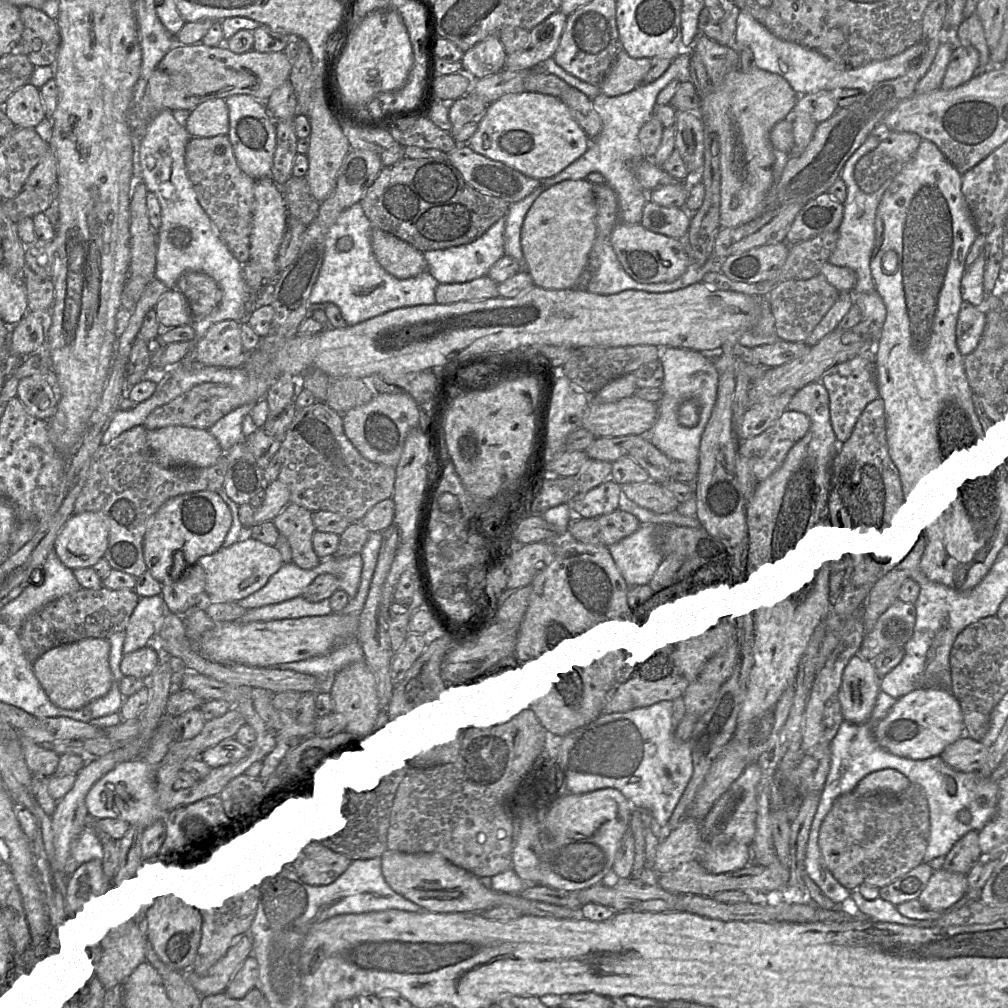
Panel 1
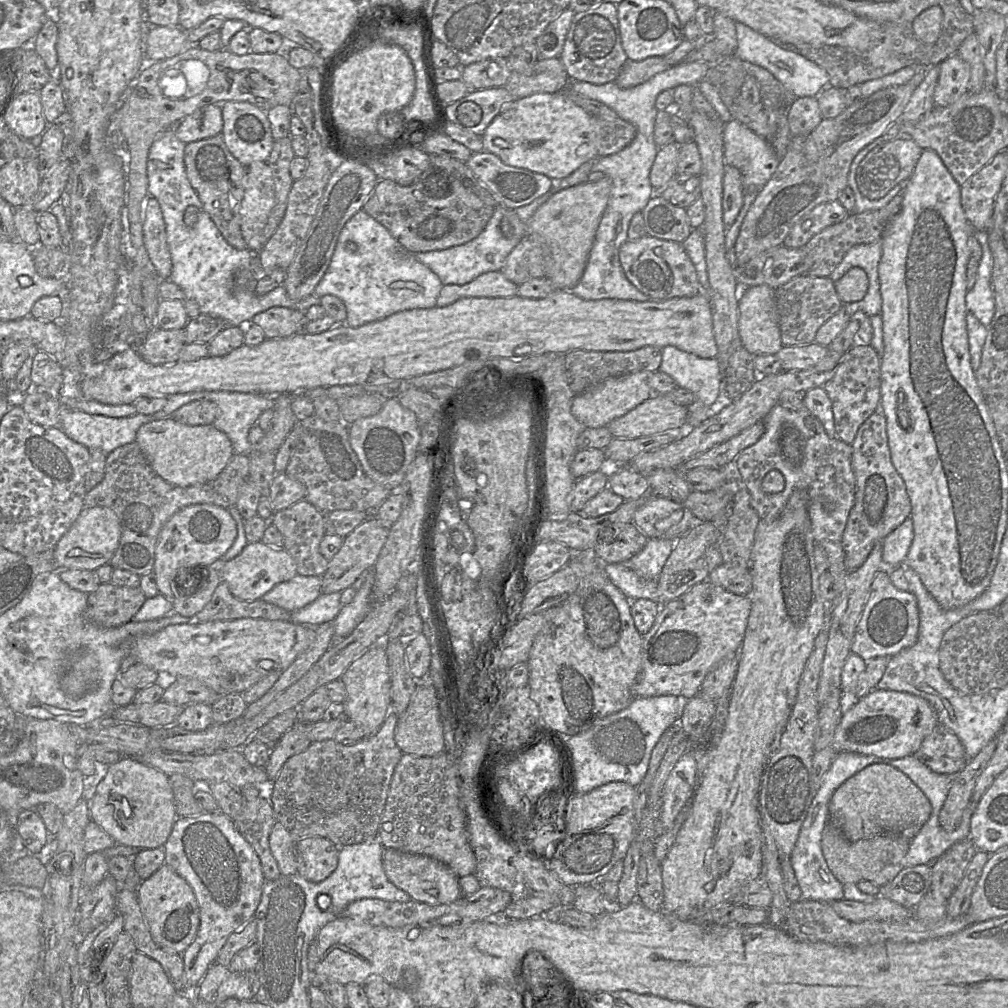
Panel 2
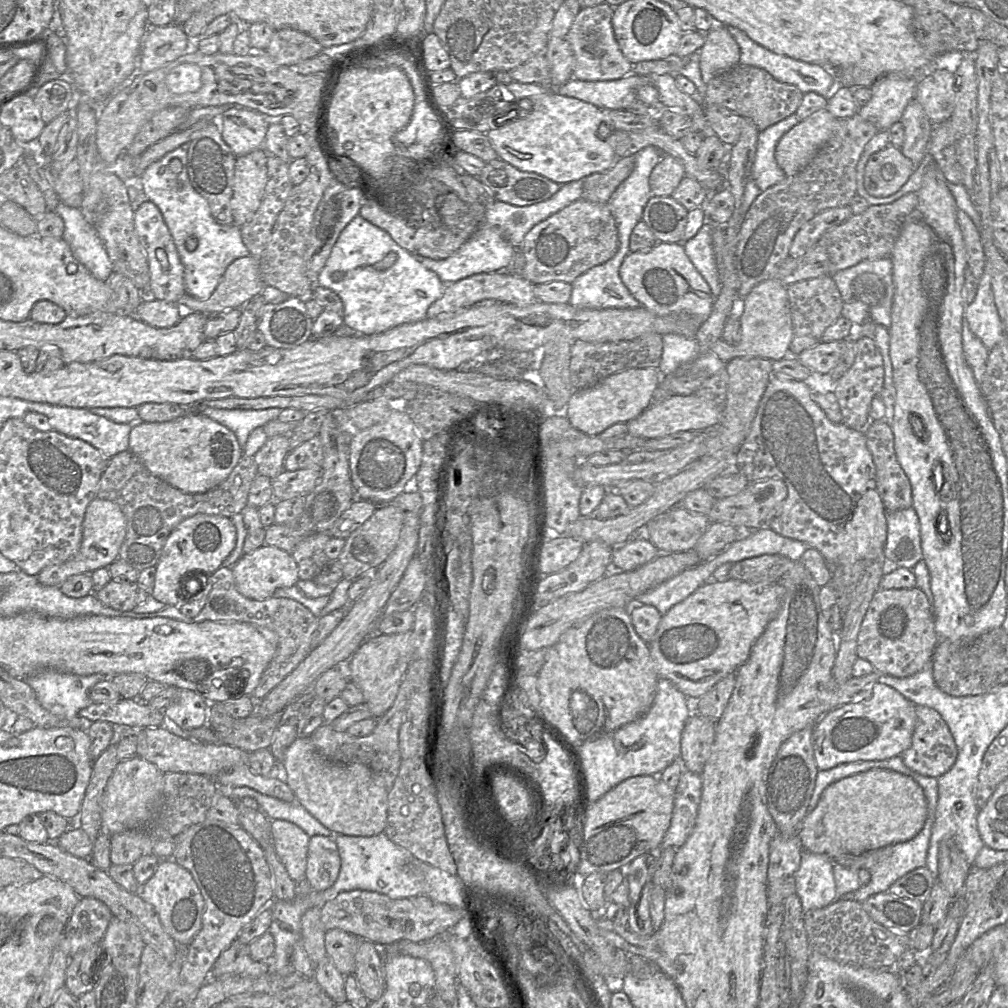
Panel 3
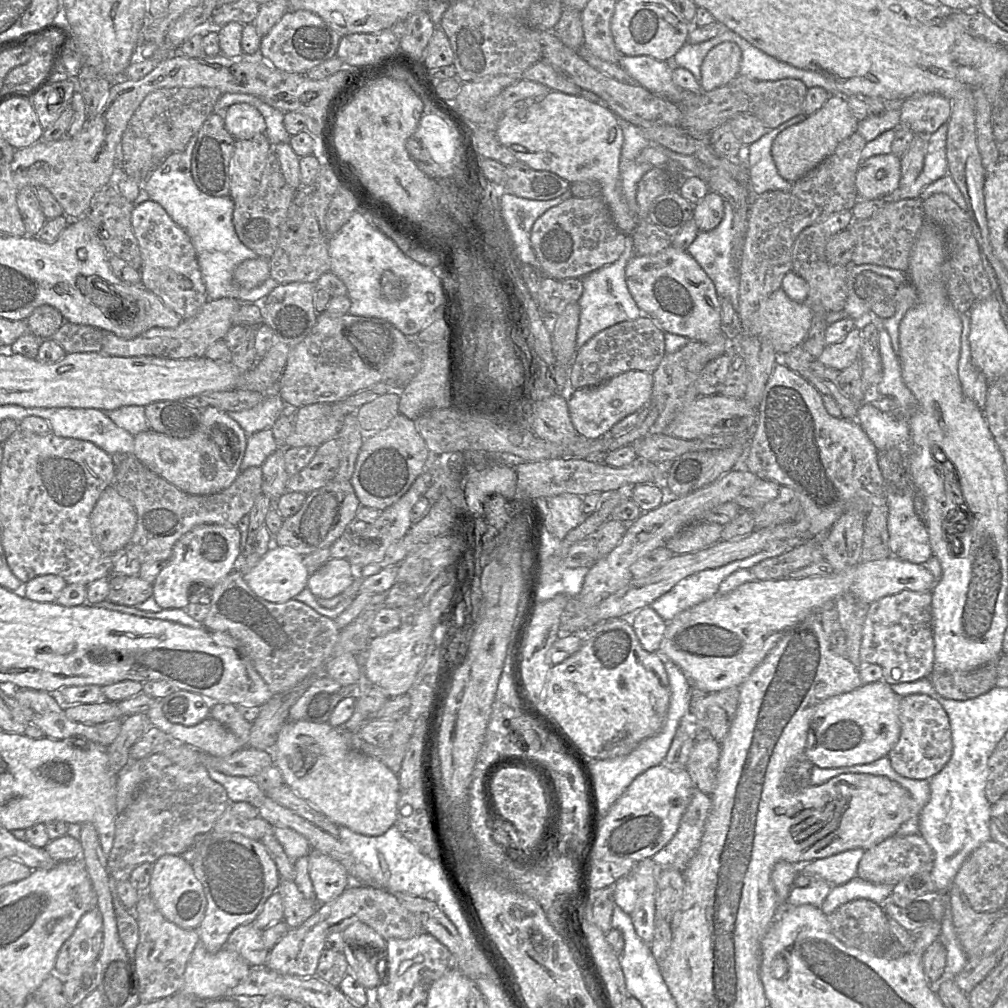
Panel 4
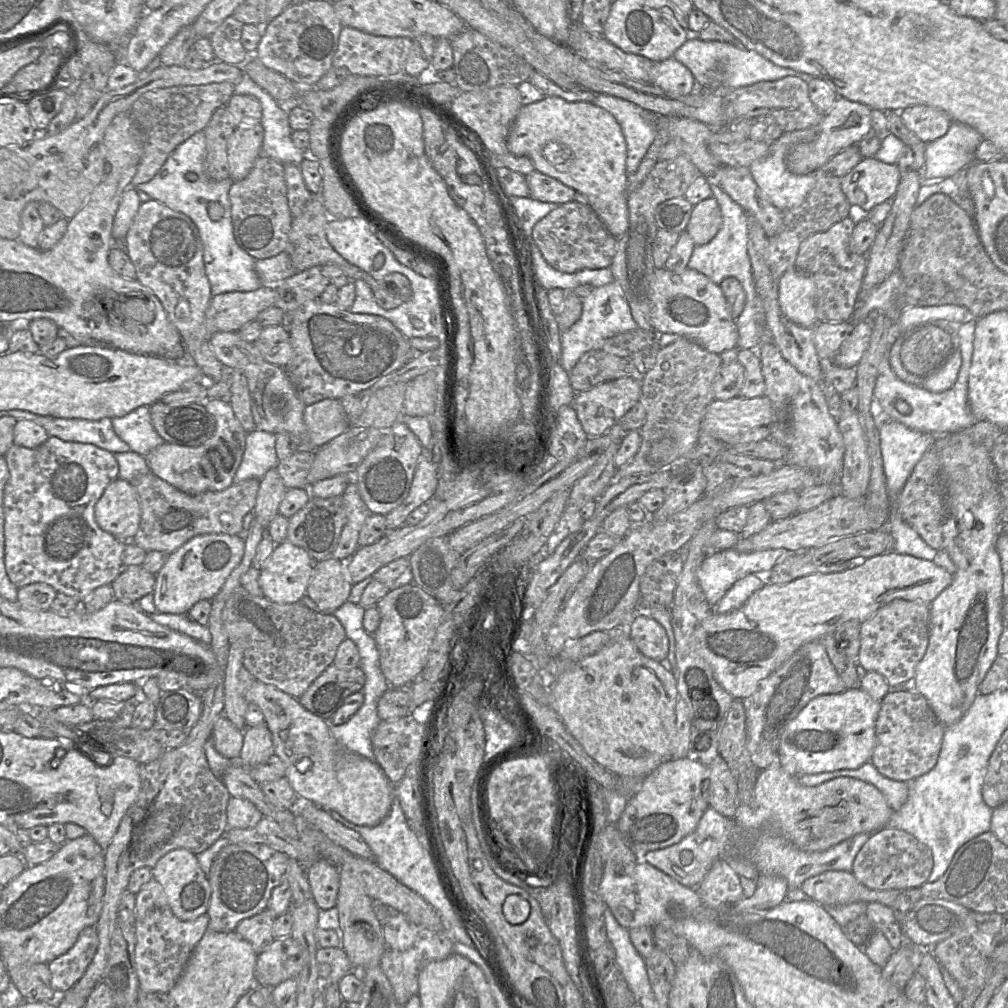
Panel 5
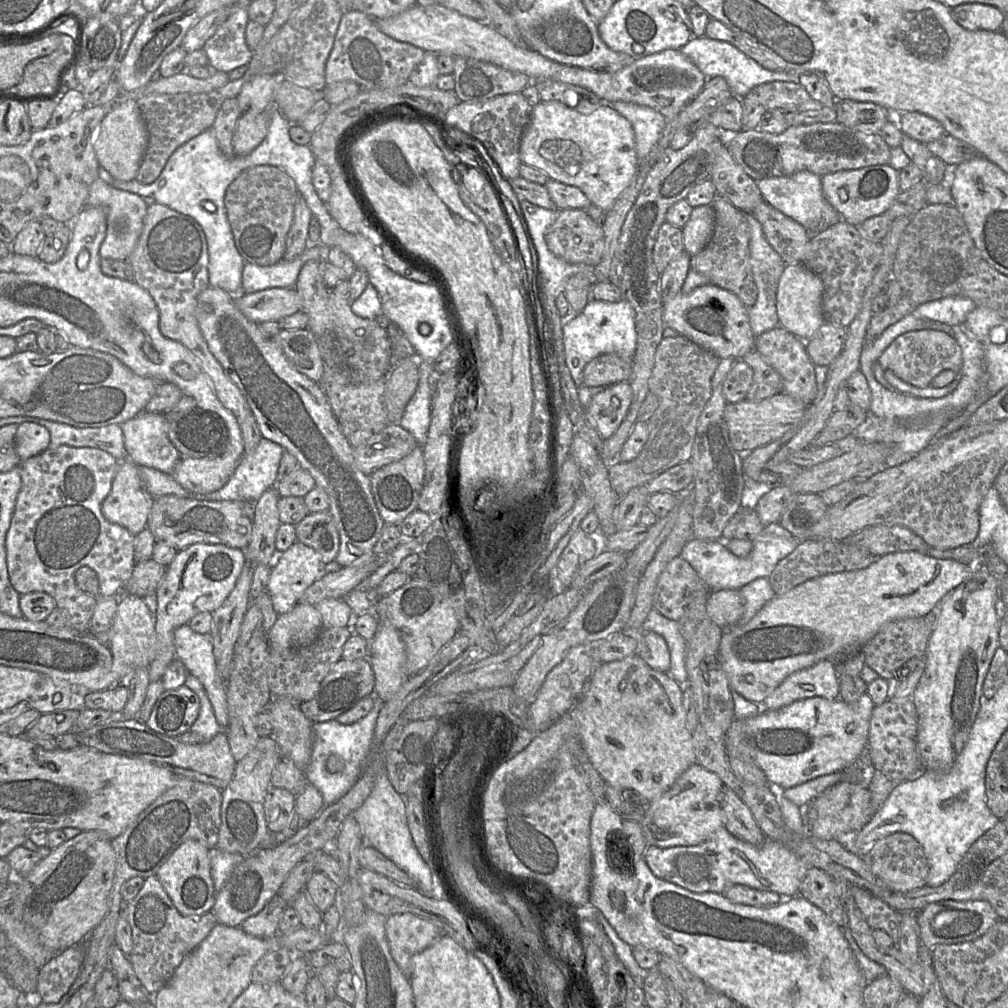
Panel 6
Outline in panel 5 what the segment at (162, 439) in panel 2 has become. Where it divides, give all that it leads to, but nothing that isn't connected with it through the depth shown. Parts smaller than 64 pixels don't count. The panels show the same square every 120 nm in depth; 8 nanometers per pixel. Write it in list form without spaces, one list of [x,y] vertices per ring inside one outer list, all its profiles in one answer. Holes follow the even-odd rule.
[[[213,399],[206,402],[204,408],[216,422],[215,431],[207,441],[196,447],[164,442],[145,457],[151,473],[188,495],[228,488],[233,483],[245,450],[247,432],[235,417],[229,402]]]

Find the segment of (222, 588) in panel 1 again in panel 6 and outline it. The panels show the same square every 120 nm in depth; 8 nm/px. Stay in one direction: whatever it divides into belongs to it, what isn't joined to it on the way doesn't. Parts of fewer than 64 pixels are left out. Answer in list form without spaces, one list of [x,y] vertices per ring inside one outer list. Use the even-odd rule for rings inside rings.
[[[296,541],[286,551],[279,553],[271,565],[271,571],[267,584],[273,607],[278,615],[285,614],[299,603],[303,593],[324,572],[324,565],[320,554],[309,546]]]

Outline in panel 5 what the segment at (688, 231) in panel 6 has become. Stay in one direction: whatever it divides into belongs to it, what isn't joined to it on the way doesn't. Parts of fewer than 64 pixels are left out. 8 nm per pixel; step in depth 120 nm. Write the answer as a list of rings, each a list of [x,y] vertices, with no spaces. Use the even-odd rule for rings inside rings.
[[[709,197],[693,206],[685,231],[695,245],[704,245],[712,240],[721,224],[719,205],[714,197]]]

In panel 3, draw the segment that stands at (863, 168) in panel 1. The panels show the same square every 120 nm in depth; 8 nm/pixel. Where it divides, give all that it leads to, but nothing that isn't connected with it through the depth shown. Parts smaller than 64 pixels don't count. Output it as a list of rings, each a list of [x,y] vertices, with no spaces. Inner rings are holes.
[[[888,145],[884,149],[872,154],[864,168],[863,185],[865,191],[873,197],[888,197],[896,193],[915,172],[910,159],[905,157],[901,148]]]

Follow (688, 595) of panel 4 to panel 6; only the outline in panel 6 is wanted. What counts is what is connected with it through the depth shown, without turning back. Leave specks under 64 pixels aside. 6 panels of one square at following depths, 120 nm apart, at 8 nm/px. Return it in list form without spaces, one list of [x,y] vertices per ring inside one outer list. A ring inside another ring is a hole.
[[[764,529],[752,543],[752,552],[747,557],[740,558],[729,551],[722,540],[705,541],[693,538],[683,547],[680,556],[698,573],[710,592],[724,589],[738,590],[757,578],[768,578],[778,562],[789,555],[799,541],[793,536],[765,533]]]

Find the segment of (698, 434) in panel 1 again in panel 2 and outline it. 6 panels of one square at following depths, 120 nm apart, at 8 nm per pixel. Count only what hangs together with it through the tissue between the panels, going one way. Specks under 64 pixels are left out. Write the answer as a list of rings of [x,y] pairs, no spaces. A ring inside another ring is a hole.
[[[665,346],[661,349],[659,371],[671,376],[677,387],[691,391],[695,400],[687,406],[687,429],[694,428],[710,417],[710,406],[716,401],[721,383],[721,368],[716,358],[702,358],[693,353],[683,351],[675,346]]]

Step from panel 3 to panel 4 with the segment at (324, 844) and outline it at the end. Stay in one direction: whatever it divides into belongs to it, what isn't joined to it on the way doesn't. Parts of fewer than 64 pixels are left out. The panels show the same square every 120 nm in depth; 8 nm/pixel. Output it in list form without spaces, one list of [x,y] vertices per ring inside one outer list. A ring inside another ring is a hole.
[[[311,849],[308,858],[309,875],[318,904],[334,900],[352,884],[345,867],[331,856]]]

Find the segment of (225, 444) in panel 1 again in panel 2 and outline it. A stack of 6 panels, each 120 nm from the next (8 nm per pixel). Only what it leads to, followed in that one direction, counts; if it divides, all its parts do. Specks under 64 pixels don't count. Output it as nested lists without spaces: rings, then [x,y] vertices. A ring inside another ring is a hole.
[[[207,391],[205,400],[218,405],[220,414],[212,424],[227,435],[234,453],[249,457],[253,450],[249,431],[265,410],[273,409],[274,398],[253,393]]]

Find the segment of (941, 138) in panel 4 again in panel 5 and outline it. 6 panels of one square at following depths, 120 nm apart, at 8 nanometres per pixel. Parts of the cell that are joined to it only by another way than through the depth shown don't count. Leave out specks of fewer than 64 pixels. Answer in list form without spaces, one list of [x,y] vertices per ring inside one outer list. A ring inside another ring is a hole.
[[[951,121],[944,136],[925,145],[921,179],[954,176],[975,162],[974,152],[983,140],[973,127]]]

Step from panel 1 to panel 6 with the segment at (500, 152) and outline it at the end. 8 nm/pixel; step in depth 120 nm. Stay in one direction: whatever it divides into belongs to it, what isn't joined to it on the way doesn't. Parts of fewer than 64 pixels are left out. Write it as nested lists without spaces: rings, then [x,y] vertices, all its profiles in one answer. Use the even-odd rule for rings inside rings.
[[[541,101],[533,107],[519,155],[522,163],[542,170],[550,179],[579,188],[604,212],[628,187],[639,165],[630,122],[604,102],[591,114],[581,114],[559,101]]]

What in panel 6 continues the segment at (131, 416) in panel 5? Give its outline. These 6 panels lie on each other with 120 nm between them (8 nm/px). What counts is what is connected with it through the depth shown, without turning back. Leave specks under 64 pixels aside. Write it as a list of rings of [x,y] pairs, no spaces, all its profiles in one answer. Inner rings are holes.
[[[144,410],[134,418],[122,423],[121,428],[127,456],[132,462],[137,466],[146,466],[165,474],[172,474],[182,456],[169,439],[168,423],[163,413]],[[164,446],[168,447],[170,451],[167,457],[160,456],[160,450]]]

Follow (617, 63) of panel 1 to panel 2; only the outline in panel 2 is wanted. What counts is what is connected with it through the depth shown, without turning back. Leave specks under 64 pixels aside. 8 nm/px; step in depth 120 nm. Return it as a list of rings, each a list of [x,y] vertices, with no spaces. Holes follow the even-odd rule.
[[[649,57],[642,61],[627,60],[618,74],[615,83],[623,89],[642,84],[654,75],[668,70],[670,67],[663,57]]]

